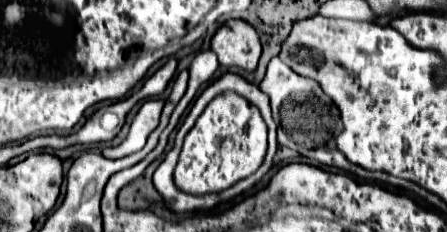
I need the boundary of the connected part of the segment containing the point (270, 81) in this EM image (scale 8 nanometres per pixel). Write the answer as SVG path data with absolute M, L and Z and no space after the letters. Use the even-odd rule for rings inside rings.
M276 56L268 64L268 72L264 80L260 82L260 90L270 98L272 116L278 120L278 144L288 146L296 152L300 152L306 158L312 158L320 164L336 166L346 172L356 172L356 166L348 164L348 160L334 148L334 136L342 130L342 122L338 116L338 108L332 104L332 100L318 88L318 84L310 78L298 76L292 68L282 64L282 60Z

